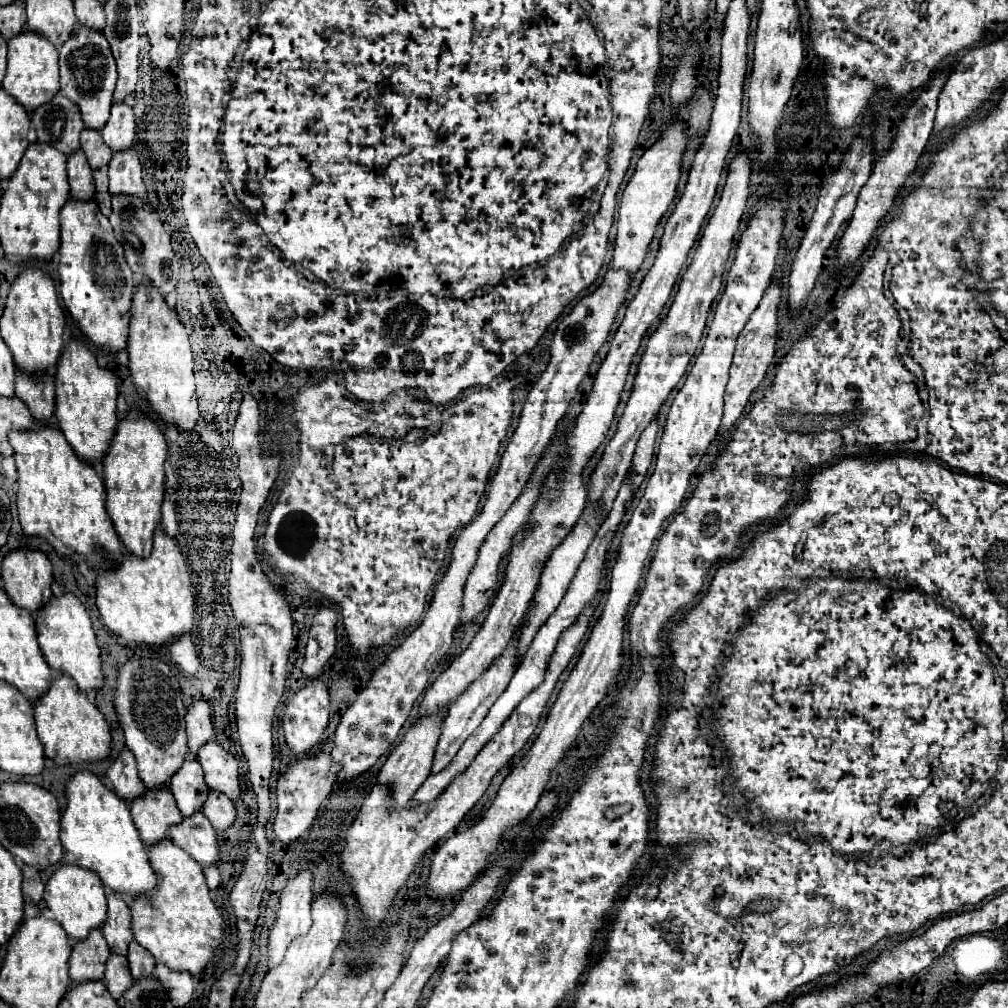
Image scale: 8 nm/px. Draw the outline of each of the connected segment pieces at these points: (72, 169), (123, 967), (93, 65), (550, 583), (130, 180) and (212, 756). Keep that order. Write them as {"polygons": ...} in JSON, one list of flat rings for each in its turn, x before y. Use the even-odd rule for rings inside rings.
{"polygons":[[[79,150,67,160,67,172,69,172,69,184,71,184,71,196,77,200,93,200,95,196,95,184,93,174,89,168,89,162,85,154]],[[111,954,109,962,107,962,107,970,105,970,105,986,111,992,111,996,115,1000,121,1000,121,996,125,994,125,990,133,984,133,978,129,974,129,964,127,958]],[[77,24,73,36,59,48,59,68,61,68,61,92,71,102,77,104,85,128,101,130,109,120,111,96,117,82,115,58,103,32,95,32]],[[587,506,587,508,583,510,583,514,581,514,579,522,575,524,573,532,553,550,551,558,547,560,547,564,545,564,545,568,543,568,543,574,541,574,539,588,537,588,537,592,535,592,535,598,533,598,531,604,529,604,529,622,521,628,521,634,519,634,521,654,529,648,531,640,533,640,535,634,537,634,537,630,545,624,545,620,551,616,551,612,555,610,555,606,561,602,561,598,563,598,563,594,567,592,567,586,569,586,569,582,573,580,573,576,575,576,575,572,577,572,577,568,579,568,579,564,581,564,581,560,583,560,589,544,593,542,593,538,595,538,595,534,597,534,597,528,599,528,599,524,601,524,595,510,597,510,597,506]],[[133,150,113,154,113,160,109,164,109,192,115,196,135,196,147,202,145,184,141,178,141,164,135,158]],[[207,742,199,750,199,764,203,766,205,780,211,790,229,796,231,800,237,800,241,796,239,764,233,754,225,752,215,742]]]}

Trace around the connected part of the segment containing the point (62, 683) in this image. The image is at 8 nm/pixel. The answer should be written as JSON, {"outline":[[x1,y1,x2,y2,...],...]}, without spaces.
{"outline":[[69,676,53,680,51,690,35,702,35,722,39,738,45,746,45,756,57,766,71,766,83,762,101,762,111,756,111,730,103,714,81,694]]}

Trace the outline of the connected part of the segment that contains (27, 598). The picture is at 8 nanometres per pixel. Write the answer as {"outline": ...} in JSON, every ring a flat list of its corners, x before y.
{"outline":[[13,550,3,560,3,588,11,602,23,610,37,612,51,594,51,562,37,550]]}

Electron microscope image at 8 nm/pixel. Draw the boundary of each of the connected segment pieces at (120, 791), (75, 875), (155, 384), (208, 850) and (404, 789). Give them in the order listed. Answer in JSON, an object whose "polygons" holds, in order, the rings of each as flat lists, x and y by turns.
{"polygons":[[[123,750,121,756,113,762,113,766,107,772,111,784,113,784,113,792,117,796,121,796,127,804,135,798,141,798,147,792,145,782,141,782,139,772,137,772,137,764,135,758,129,750]],[[61,866,47,882,45,896,43,896,47,908,51,910,53,918,61,924,61,928,71,936,73,940,85,940,91,930,103,928,107,920,107,898,105,890,101,886,101,880,95,878,93,872,79,868,79,866]],[[139,284,131,306,131,324,127,338,129,370,133,384,145,394,157,418,183,432,193,432,199,420,195,376,193,376,193,350,185,326,177,312,171,312,161,294,149,286]],[[201,812,193,814,191,818,185,818,177,826,171,826,169,838,181,850,193,856,203,868,219,864,217,832]],[[433,714,433,718,421,718,417,720,403,736,403,740,391,750,385,766,381,768,377,780,389,782,393,786,393,800,397,806,403,806,407,800,413,798,413,790,425,782,431,774,431,762,433,762,433,750,437,748,439,736,441,736,441,724,445,720,445,714]]]}

